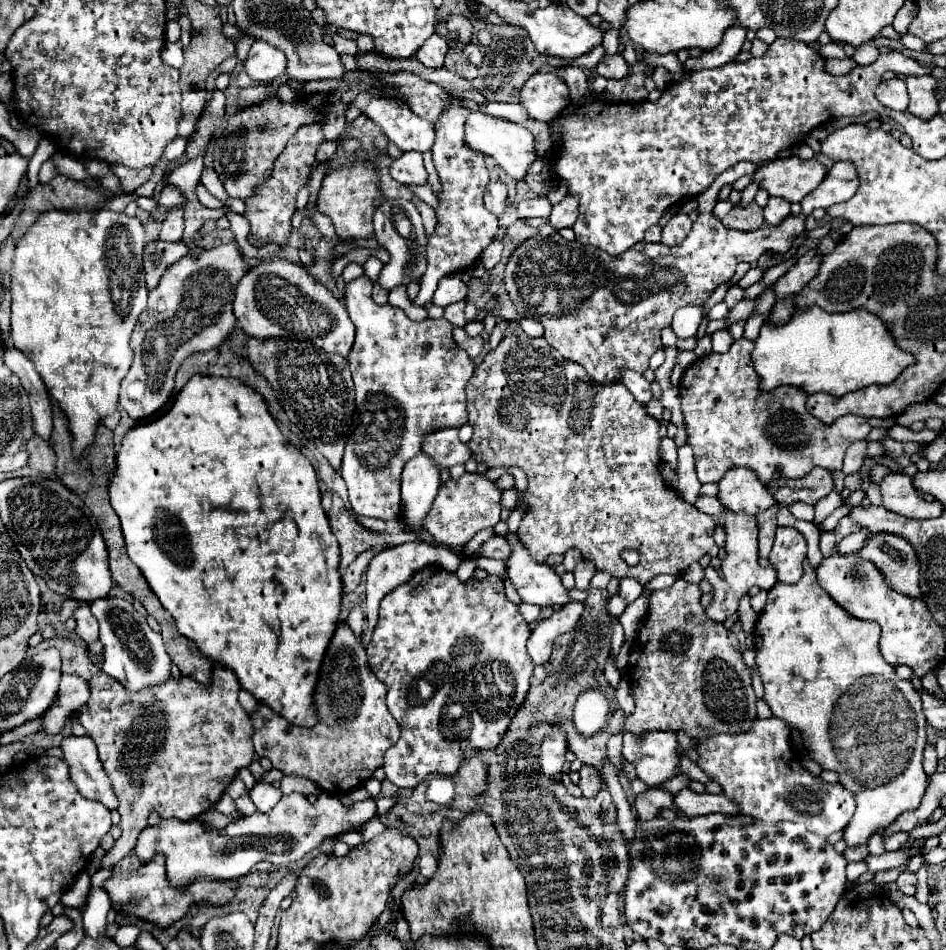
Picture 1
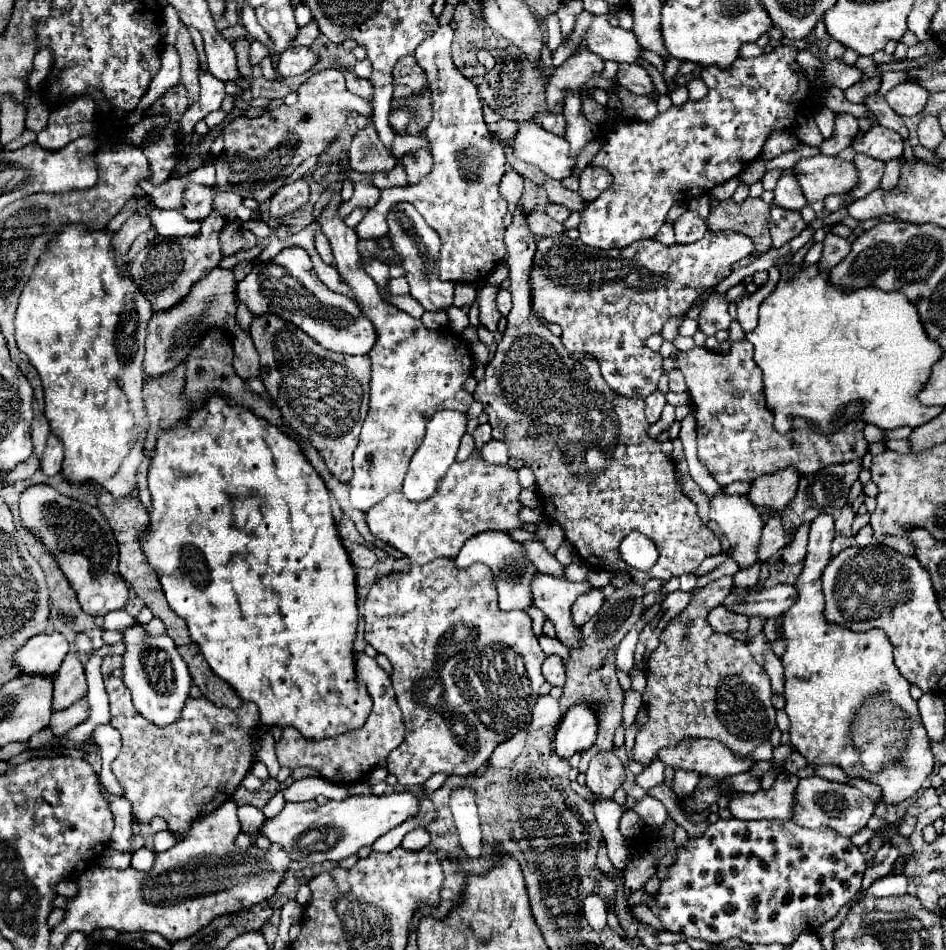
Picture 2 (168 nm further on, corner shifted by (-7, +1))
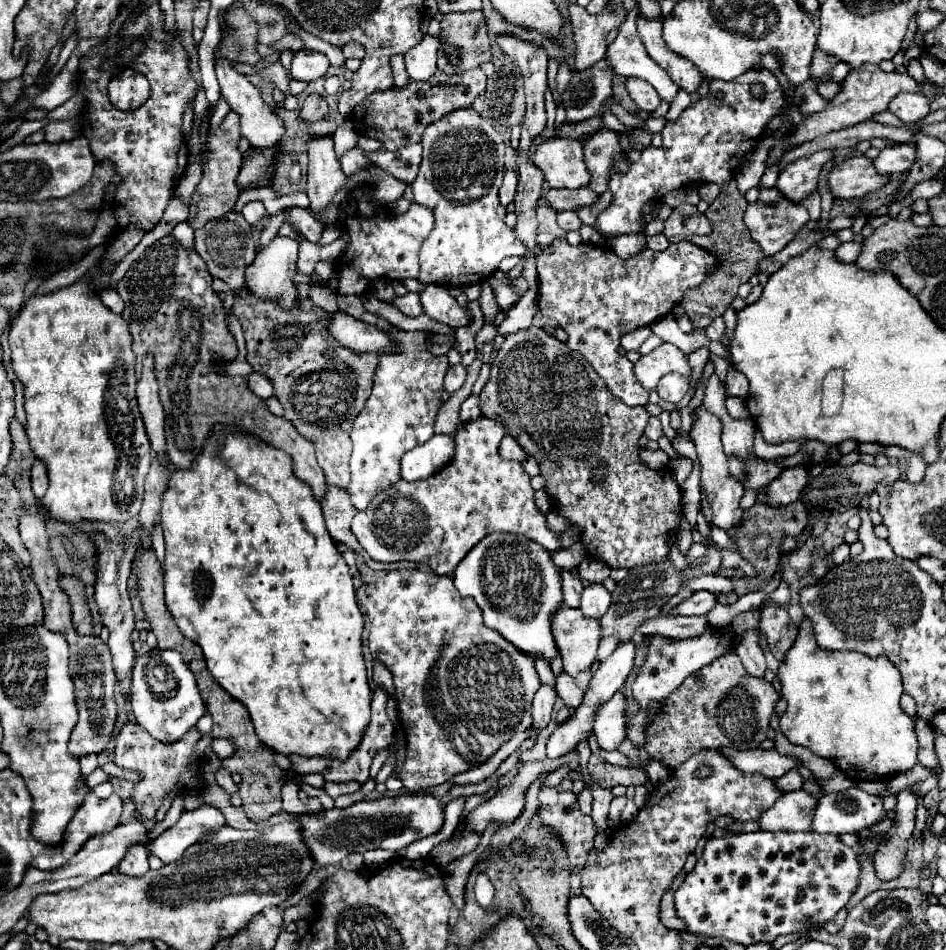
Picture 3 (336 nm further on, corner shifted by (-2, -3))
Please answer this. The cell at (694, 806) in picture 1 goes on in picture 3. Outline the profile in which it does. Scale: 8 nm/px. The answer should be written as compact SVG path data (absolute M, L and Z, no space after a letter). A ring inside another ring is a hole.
M805 790L785 792L767 812L759 816L759 824L763 830L771 832L811 832L815 804L817 796Z

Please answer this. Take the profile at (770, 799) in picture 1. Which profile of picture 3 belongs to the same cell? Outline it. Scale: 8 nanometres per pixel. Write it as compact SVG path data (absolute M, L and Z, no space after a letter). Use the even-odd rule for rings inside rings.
M855 786L845 792L833 792L819 798L813 830L835 836L841 836L845 832L857 834L875 824L881 814L883 800Z

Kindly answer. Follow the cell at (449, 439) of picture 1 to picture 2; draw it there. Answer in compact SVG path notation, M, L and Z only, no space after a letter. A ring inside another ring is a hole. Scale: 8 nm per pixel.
M490 440L486 446L492 446L492 452L486 452L486 448L484 448L484 458L488 458L488 462L492 462L492 464L506 464L510 460L508 452L506 452L506 446L502 442Z

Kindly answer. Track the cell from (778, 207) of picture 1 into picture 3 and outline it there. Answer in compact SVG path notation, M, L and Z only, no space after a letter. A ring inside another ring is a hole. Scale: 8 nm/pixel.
M819 150L811 156L797 158L795 162L787 164L777 180L777 188L793 202L805 200L815 188L825 162L833 160L833 150Z

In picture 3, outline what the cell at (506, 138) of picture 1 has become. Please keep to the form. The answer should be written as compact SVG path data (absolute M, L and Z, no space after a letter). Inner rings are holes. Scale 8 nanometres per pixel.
M569 138L545 140L533 154L533 162L543 170L551 188L585 188L589 172L583 162L583 144Z

